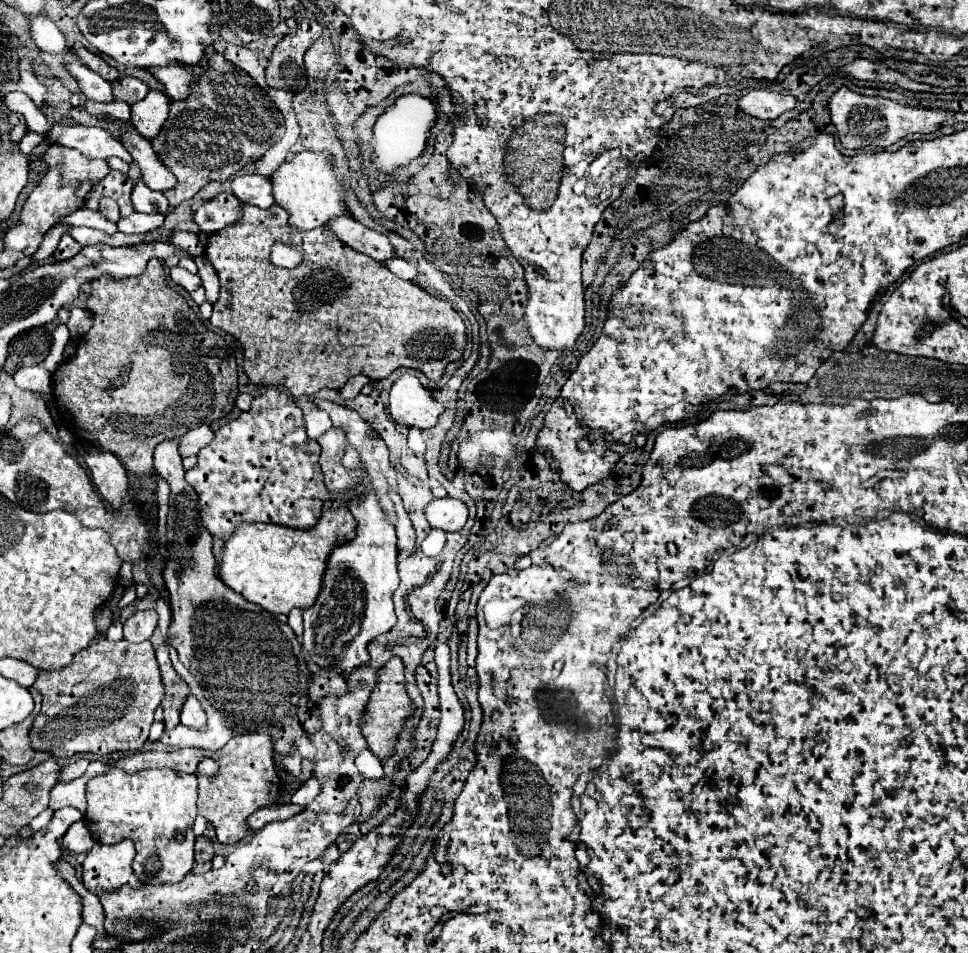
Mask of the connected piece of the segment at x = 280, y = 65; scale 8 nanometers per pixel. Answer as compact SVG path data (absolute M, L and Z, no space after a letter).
M306 18L298 24L298 30L284 36L276 46L266 64L266 84L270 88L282 88L290 92L298 92L306 86L306 70L304 70L304 52L320 38L322 26Z

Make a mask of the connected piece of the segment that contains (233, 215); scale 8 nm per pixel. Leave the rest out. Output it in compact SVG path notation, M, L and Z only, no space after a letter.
M222 192L222 194L214 196L212 200L204 202L194 212L194 222L199 226L202 233L218 232L224 226L236 222L236 218L240 216L240 206L242 206L242 202L236 200L236 196Z

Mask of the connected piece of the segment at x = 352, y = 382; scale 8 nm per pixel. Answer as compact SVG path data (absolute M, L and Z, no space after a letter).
M354 376L354 378L350 378L350 380L346 382L346 386L340 390L340 396L342 396L344 400L356 398L356 396L360 394L362 386L366 386L366 384L370 384L370 380L368 380L366 376Z

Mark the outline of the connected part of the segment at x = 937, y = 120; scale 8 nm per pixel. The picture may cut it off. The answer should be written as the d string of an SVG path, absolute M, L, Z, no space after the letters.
M840 86L830 96L828 110L830 110L832 124L838 130L842 146L850 148L850 150L866 148L866 146L886 148L886 146L890 146L890 144L898 142L900 138L914 134L914 132L922 132L922 134L936 132L940 126L946 124L946 120L952 114L948 110L928 110L928 108L902 106L902 104L888 100L888 98L882 98L882 96L862 96L862 94L852 92L846 86Z

